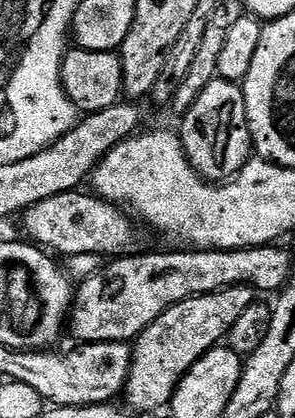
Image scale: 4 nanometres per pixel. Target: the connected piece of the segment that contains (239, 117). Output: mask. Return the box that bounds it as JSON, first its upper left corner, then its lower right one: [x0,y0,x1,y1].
[179,77,254,181]

